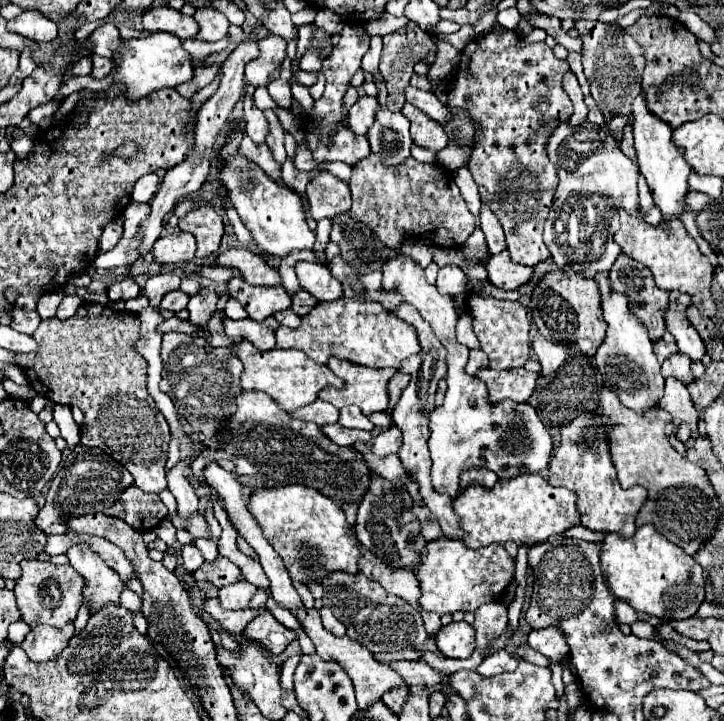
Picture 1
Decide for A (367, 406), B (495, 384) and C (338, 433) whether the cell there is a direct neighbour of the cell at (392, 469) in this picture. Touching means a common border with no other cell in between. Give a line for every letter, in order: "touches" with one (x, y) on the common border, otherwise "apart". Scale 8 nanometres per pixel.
A: apart
B: apart
C: touches (362, 442)

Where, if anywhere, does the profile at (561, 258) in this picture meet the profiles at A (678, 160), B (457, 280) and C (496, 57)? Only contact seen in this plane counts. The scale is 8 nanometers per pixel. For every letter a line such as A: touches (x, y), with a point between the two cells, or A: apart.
A: touches (637, 167)
B: apart
C: touches (556, 185)

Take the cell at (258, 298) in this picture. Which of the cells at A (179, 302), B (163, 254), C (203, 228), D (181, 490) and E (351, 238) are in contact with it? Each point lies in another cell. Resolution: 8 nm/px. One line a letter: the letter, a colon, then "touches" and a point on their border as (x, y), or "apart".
A: apart
B: apart
C: apart
D: apart
E: apart

